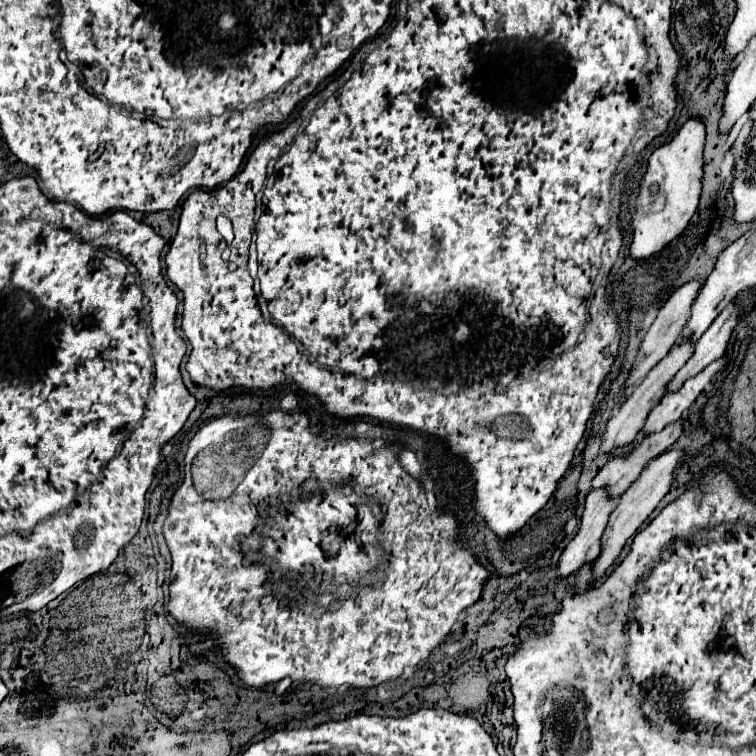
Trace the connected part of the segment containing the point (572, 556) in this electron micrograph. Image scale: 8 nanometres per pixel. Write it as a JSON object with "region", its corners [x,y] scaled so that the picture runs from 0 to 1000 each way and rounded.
{"region":[[[802,644],[786,647],[775,660],[775,673],[770,681],[770,694],[762,710],[749,721],[741,745],[738,745],[738,766],[751,763],[772,745],[786,742],[796,726],[796,705],[804,694],[807,679],[815,673],[817,660],[807,660]]]}

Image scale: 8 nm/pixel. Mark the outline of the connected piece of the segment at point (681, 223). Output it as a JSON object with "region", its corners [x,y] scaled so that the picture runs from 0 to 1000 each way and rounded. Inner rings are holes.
{"region":[[[929,157],[907,160],[892,184],[860,205],[857,226],[847,245],[847,258],[839,269],[839,287],[836,287],[836,324],[833,335],[841,343],[854,343],[881,327],[892,313],[897,313],[910,292],[915,290],[926,253],[929,253],[929,234],[931,234],[931,163]]]}

